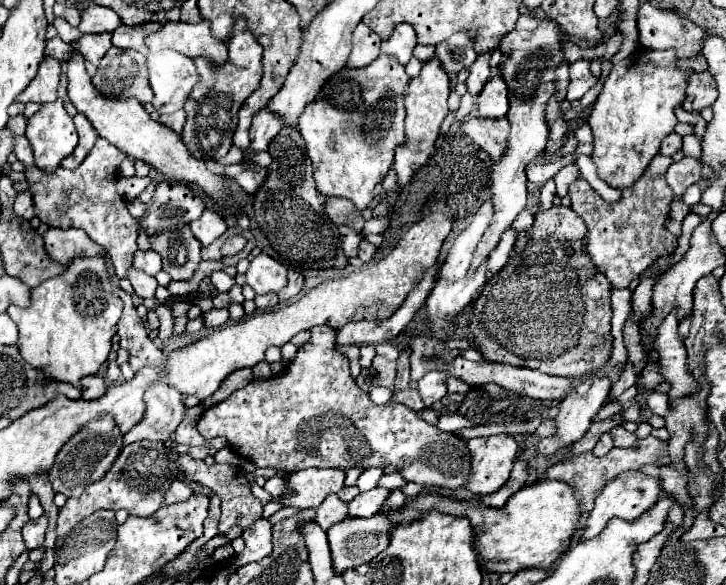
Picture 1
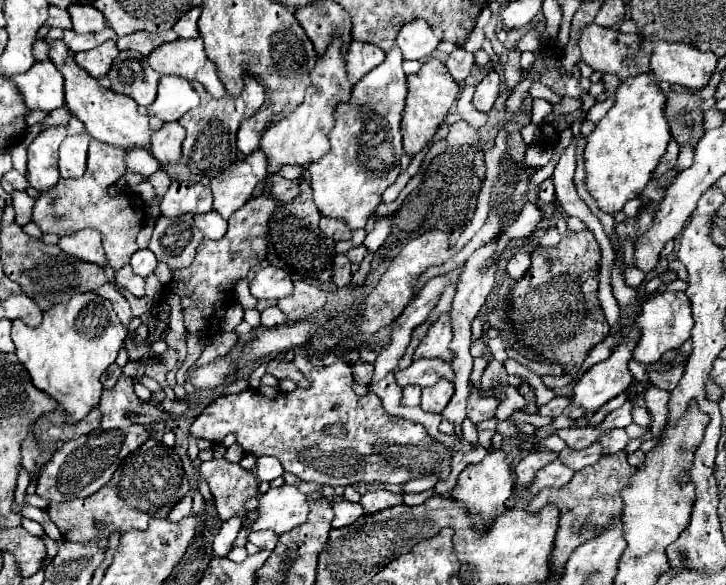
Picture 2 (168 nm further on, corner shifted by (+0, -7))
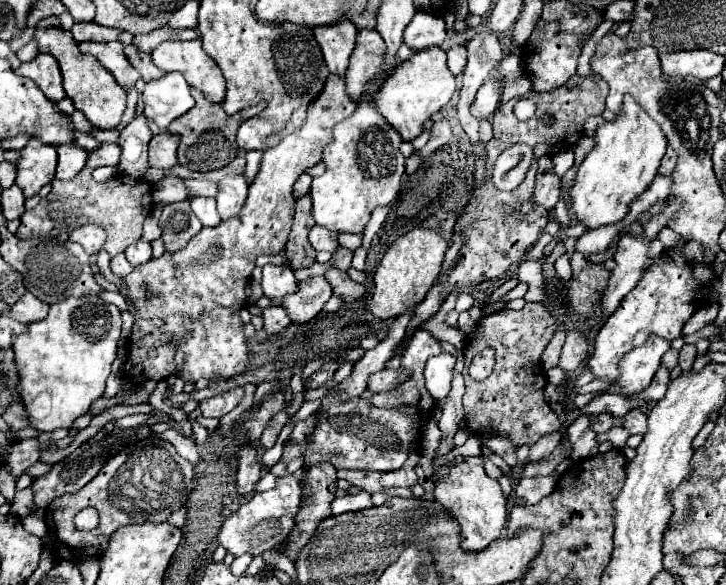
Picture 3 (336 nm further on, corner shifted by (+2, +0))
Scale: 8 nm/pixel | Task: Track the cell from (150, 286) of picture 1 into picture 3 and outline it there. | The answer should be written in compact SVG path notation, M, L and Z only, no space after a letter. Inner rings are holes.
M120 253L120 255L112 257L110 267L112 267L112 273L114 273L114 275L118 275L118 277L126 277L126 275L134 269L134 267L128 263L128 259L124 257L124 253Z

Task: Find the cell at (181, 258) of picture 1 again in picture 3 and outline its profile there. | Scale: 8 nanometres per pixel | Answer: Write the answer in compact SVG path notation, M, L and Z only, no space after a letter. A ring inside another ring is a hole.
M190 201L172 203L162 209L160 217L162 227L162 241L166 243L166 251L176 251L186 247L186 243L202 229L198 217L194 217L190 209Z

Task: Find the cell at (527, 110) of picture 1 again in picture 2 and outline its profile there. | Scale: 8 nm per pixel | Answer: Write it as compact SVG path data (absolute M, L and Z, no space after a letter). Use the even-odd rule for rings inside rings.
M500 234L494 236L488 244L480 246L464 264L462 268L462 274L460 274L460 282L458 282L458 288L456 288L456 296L454 296L454 302L452 302L452 328L454 328L454 340L450 344L450 348L456 352L454 354L454 360L452 360L452 368L456 372L456 380L454 380L454 386L456 386L456 392L454 396L450 398L448 406L444 408L442 412L442 418L450 420L452 424L462 424L462 420L466 418L466 400L468 400L468 378L470 378L470 372L472 372L472 354L470 354L470 324L472 320L476 318L480 306L484 304L488 292L492 290L494 286L494 276L496 276L496 270L498 270L498 260L494 256L496 252L496 246L498 246L498 240L500 240Z

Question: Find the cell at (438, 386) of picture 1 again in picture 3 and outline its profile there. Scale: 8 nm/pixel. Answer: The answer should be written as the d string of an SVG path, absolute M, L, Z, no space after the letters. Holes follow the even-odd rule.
M440 353L436 357L430 357L426 363L426 369L424 369L426 389L430 391L436 403L440 403L450 393L454 363L456 363L456 357L450 353Z

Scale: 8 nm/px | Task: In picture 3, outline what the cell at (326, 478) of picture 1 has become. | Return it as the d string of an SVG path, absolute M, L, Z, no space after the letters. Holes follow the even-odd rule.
M294 475L282 477L276 481L276 487L264 493L256 493L248 503L244 503L240 509L236 509L222 525L218 533L218 543L234 557L240 557L244 553L250 555L262 555L276 545L280 545L294 527L294 517L300 509L300 485Z

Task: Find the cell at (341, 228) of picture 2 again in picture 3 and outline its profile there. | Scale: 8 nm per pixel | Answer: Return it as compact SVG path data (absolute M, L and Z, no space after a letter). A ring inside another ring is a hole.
M320 225L312 227L310 233L308 233L308 241L312 243L312 247L316 251L328 251L328 253L334 253L340 245L338 245L338 233L336 231L328 231Z

